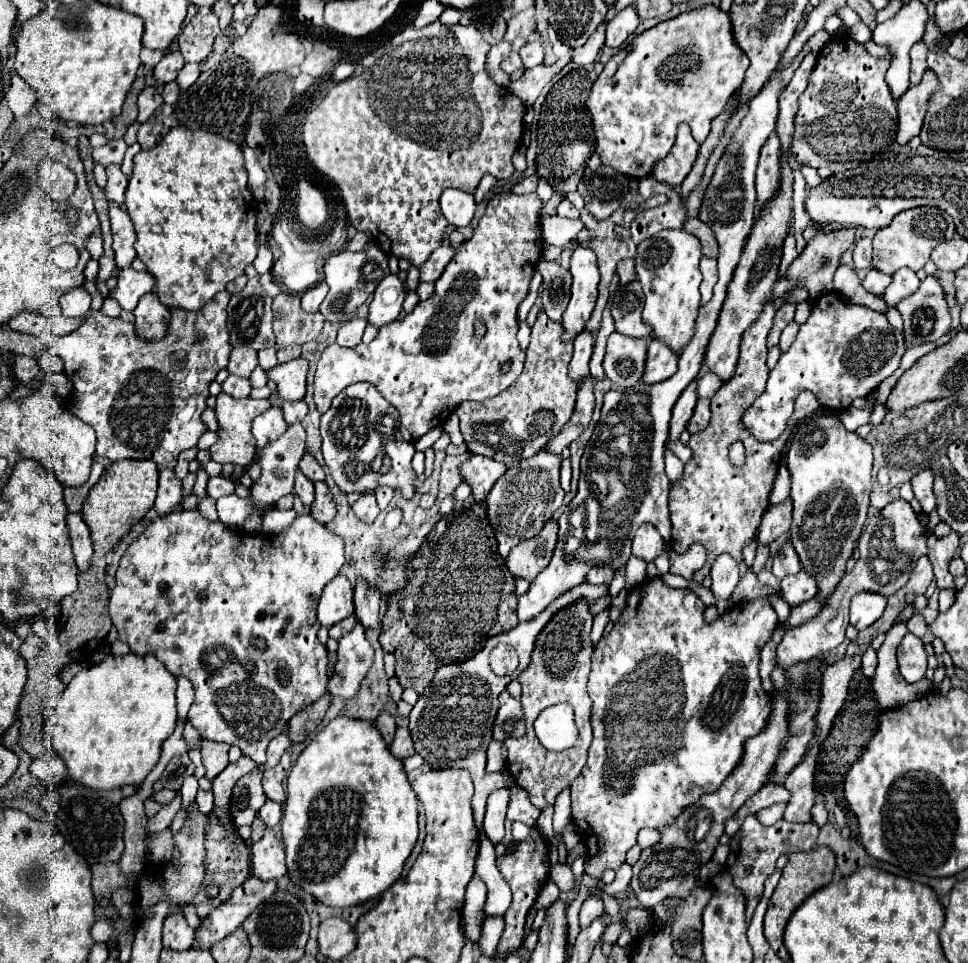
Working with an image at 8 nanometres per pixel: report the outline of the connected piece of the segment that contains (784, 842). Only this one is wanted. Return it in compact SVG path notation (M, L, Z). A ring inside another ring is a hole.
M747 816L739 832L731 838L731 852L727 858L727 868L733 876L735 886L739 886L745 894L745 898L761 898L763 894L763 882L775 872L775 862L781 854L791 854L791 852L803 852L803 850L813 850L817 842L819 826L815 822L807 824L793 824L787 820L779 820L773 826L761 826L755 816Z

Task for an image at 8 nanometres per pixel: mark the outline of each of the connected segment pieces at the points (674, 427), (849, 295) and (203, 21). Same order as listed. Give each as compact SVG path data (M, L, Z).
M699 376L695 378L695 382L691 382L691 386L687 386L687 390L683 390L681 398L677 400L677 404L675 404L675 408L673 408L669 442L679 440L679 434L685 430L685 426L687 426L691 414L693 414L693 408L695 408L695 404L697 404L697 380L699 380Z
M845 266L843 268L837 268L835 278L833 278L833 288L835 288L835 292L839 292L849 302L867 306L869 310L877 310L879 314L887 314L887 308L889 306L879 296L869 294L861 286L861 280L857 278L857 274L855 274L853 268L845 268Z
M211 10L199 12L181 32L179 36L179 52L185 62L199 64L211 50L213 42L219 36L217 16Z

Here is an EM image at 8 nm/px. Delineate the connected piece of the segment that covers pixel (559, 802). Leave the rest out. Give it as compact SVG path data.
M565 788L555 800L555 814L553 814L553 828L557 834L563 834L565 824L571 822L571 806L569 806L569 788Z

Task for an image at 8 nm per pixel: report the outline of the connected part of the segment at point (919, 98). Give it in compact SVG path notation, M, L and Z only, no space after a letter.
M927 70L921 84L911 86L897 102L897 142L899 144L909 144L911 138L919 136L927 112L929 96L937 90L937 86L939 82L935 82L935 74Z

